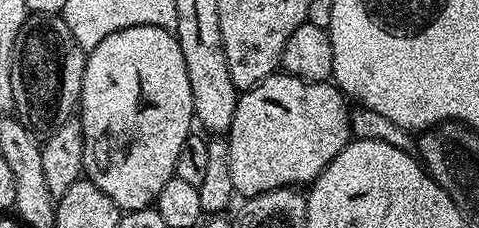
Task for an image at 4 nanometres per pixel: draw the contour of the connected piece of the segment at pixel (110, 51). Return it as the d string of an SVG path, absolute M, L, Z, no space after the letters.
M154 26L128 27L104 37L104 40L101 40L100 44L97 44L94 50L89 51L86 56L80 99L80 121L84 136L82 169L85 177L89 178L92 184L96 184L96 188L100 188L100 192L104 192L104 196L111 198L124 212L153 207L160 196L160 188L164 188L164 184L168 184L168 180L174 177L176 156L180 156L180 148L184 148L184 140L192 133L192 127L196 122L192 84L188 84L188 68L184 68L184 52L180 52L177 37L169 29Z

